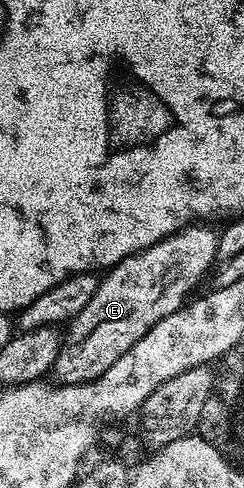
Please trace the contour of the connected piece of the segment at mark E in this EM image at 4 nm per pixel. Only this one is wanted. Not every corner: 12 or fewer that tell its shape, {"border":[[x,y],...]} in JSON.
{"border":[[189,225],[111,268],[51,374],[89,383],[217,262]]}

